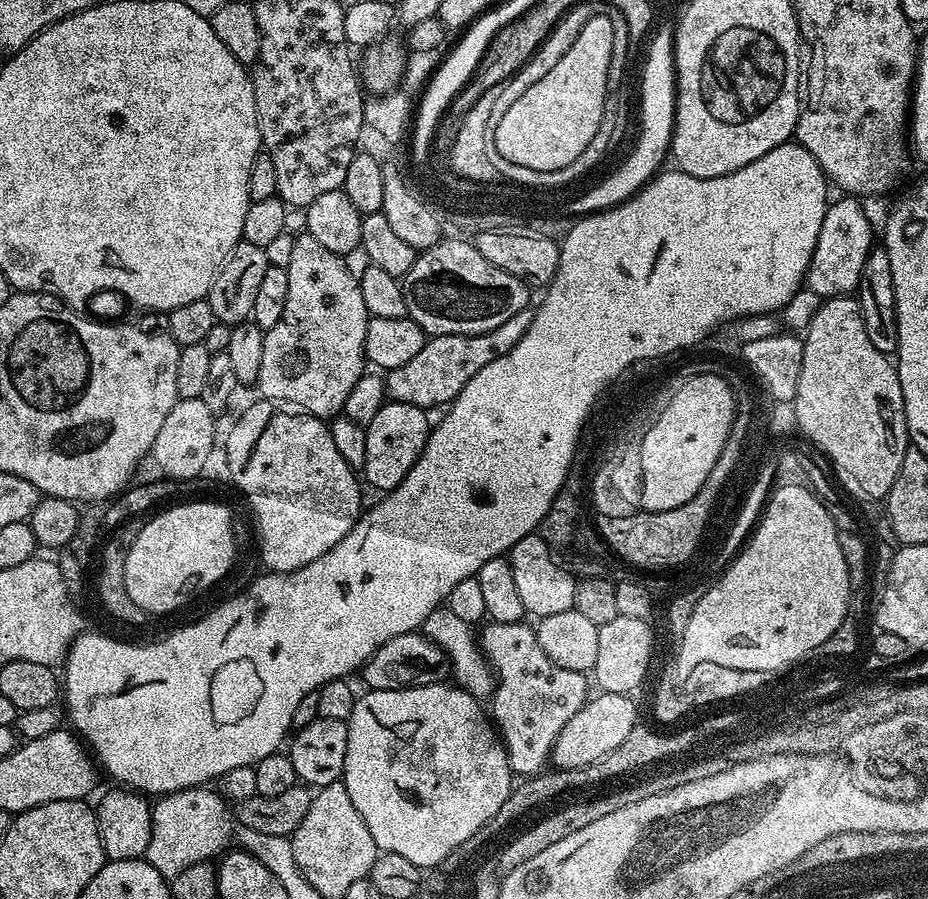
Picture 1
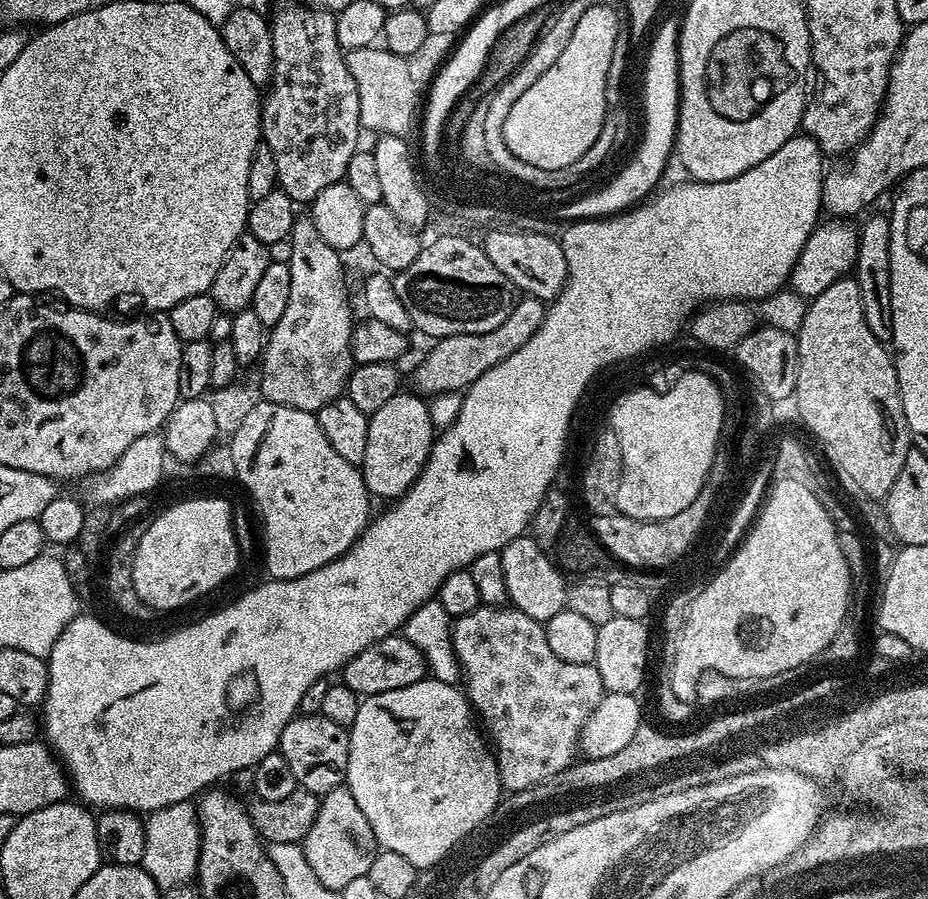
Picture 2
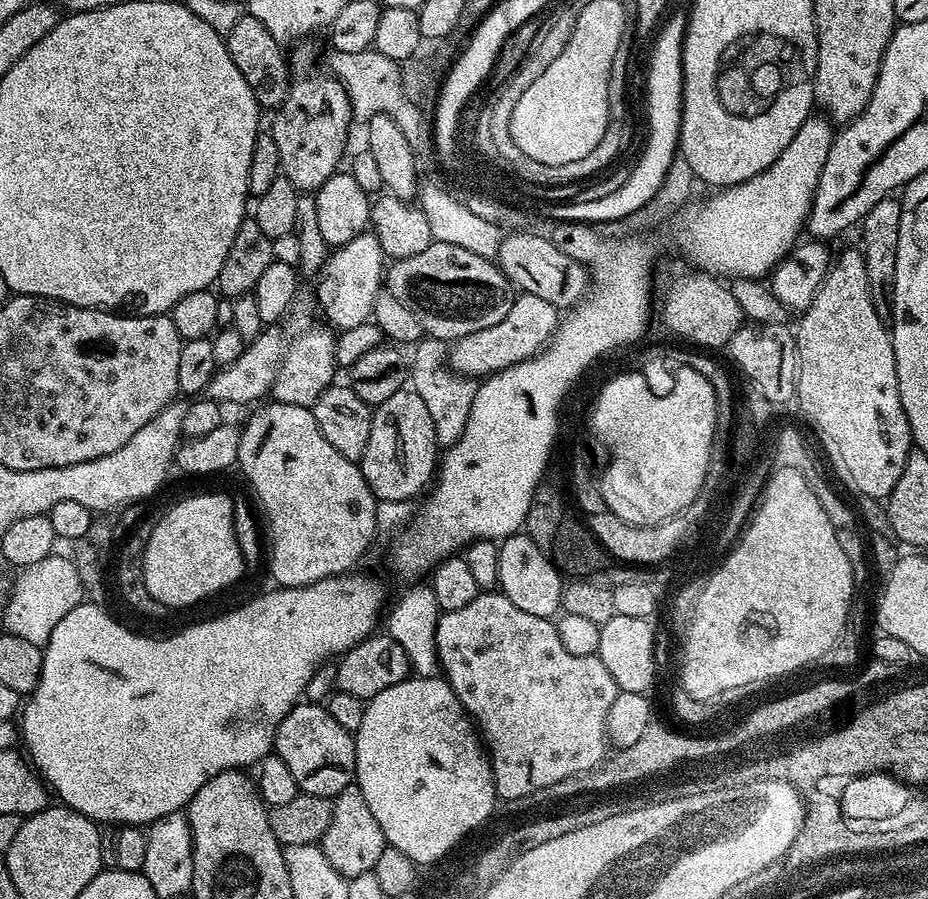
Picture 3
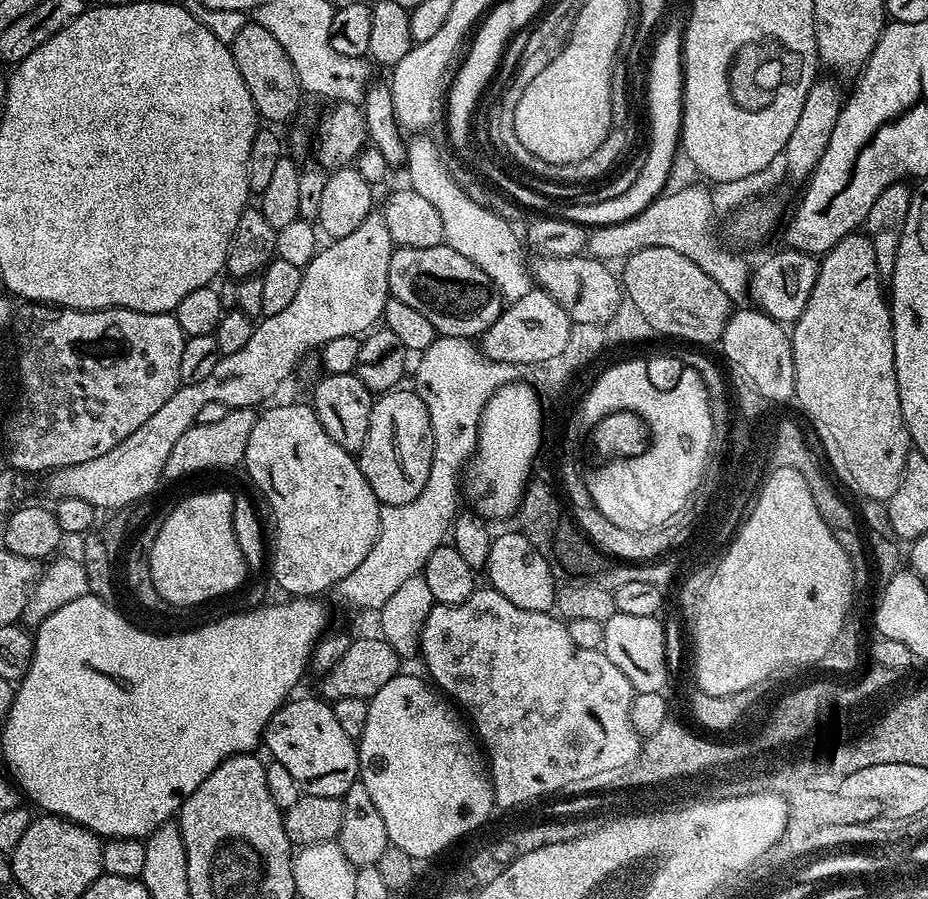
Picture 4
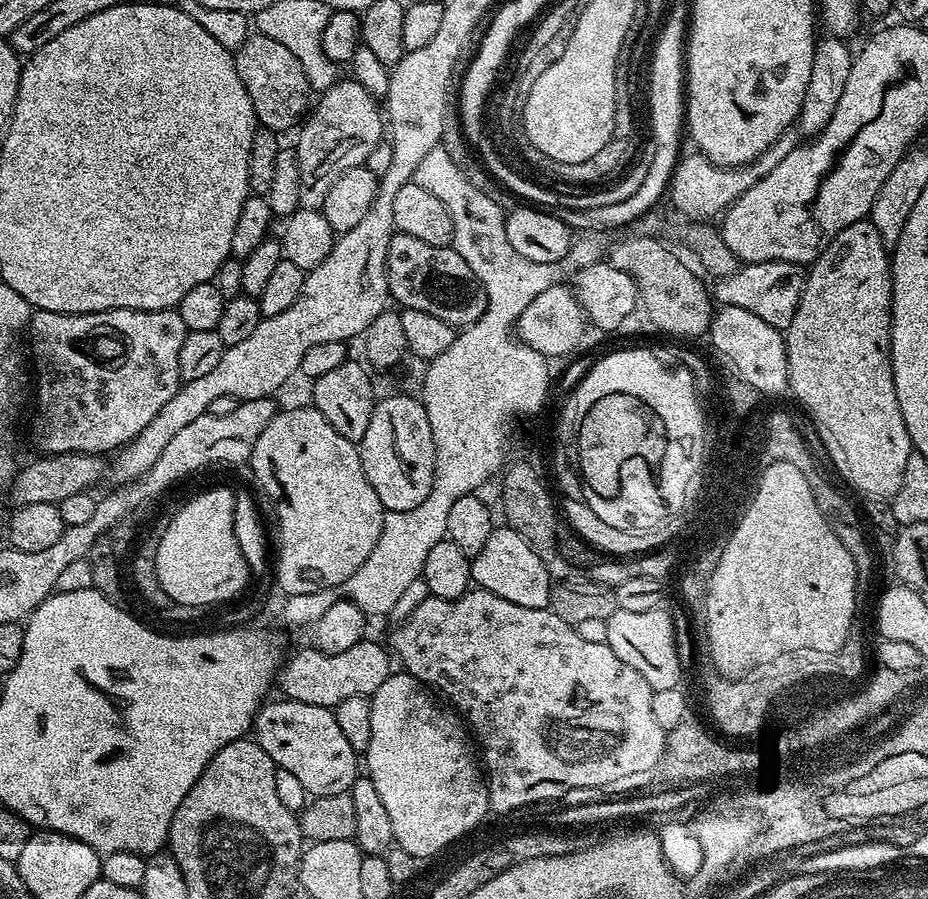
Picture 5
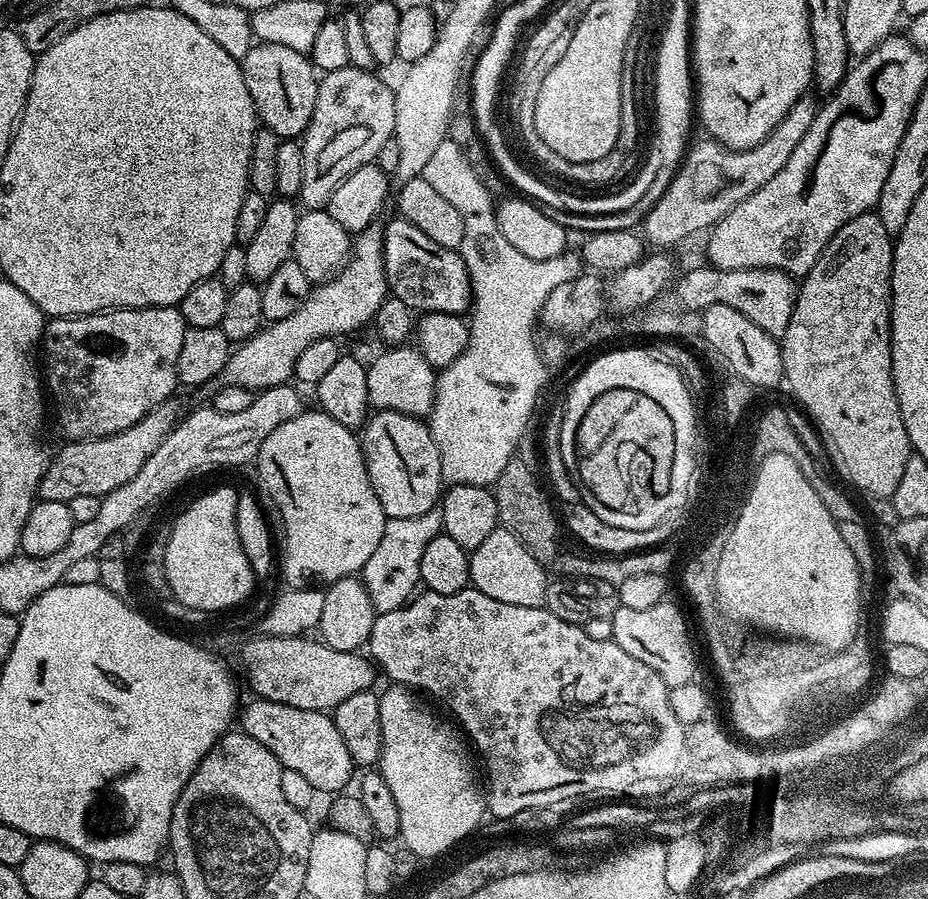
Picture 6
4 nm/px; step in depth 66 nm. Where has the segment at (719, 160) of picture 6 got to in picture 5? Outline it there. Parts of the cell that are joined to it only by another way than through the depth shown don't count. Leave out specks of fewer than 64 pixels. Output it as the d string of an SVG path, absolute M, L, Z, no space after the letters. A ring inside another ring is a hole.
M792 130L782 133L757 160L737 168L720 168L699 154L685 155L677 163L676 172L670 183L673 210L681 212L688 222L704 222L712 218L708 216L719 217L739 196L746 194L750 186L754 186L763 176L770 174L770 170L774 170L774 166L778 166L778 162L782 162L782 158L786 158L790 150L798 147L798 139L796 140L795 135L797 136L797 133Z

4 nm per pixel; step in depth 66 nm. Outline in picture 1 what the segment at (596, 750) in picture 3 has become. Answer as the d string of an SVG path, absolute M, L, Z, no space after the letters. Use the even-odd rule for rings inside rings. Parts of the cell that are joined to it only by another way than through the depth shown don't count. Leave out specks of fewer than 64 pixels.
M528 622L485 623L478 632L478 647L494 677L494 687L490 692L490 697L492 696L491 722L504 745L513 773L520 778L531 778L545 767L544 763L546 765L549 763L552 747L562 726L566 726L568 719L584 705L585 700L589 699L589 677L582 672L562 670L554 666L550 658L546 658L542 646L538 646L535 627Z

